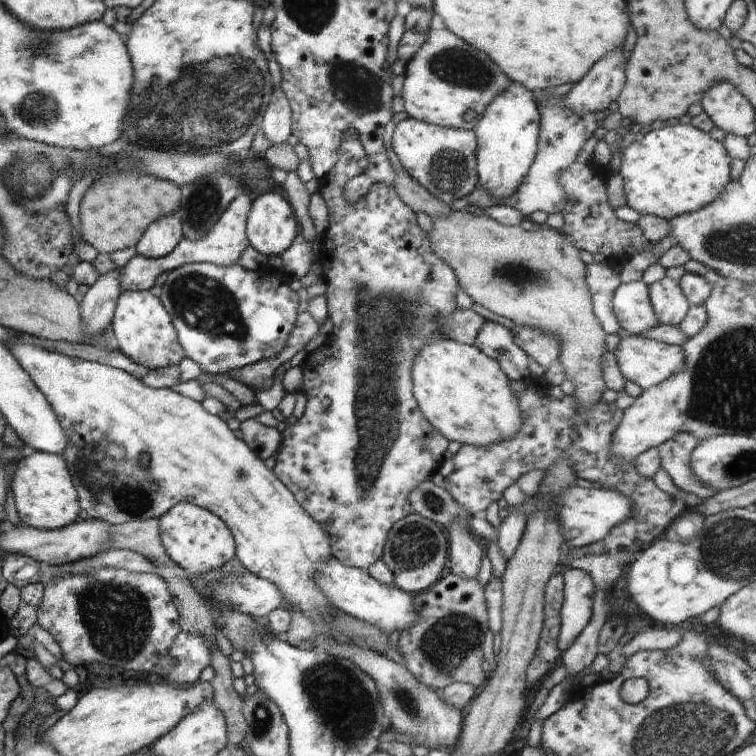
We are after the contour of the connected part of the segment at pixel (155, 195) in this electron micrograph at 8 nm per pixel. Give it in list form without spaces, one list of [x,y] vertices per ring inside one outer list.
[[[108,172],[86,190],[80,205],[82,238],[99,253],[132,248],[146,228],[160,216],[178,214],[180,187],[167,180],[158,180],[142,172]]]

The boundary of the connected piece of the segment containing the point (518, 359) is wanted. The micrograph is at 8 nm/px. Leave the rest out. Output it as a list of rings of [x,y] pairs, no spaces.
[[[487,320],[473,345],[488,358],[499,362],[500,368],[504,370],[510,381],[529,379],[532,377],[528,370],[530,358],[514,344],[510,332],[508,323]]]

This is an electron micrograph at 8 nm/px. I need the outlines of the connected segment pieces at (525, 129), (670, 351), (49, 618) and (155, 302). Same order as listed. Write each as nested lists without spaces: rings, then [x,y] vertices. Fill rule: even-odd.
[[[512,84],[498,94],[484,110],[480,122],[474,128],[477,136],[478,185],[490,192],[494,198],[512,198],[520,188],[522,180],[530,170],[530,165],[538,152],[540,112],[534,94],[524,85]]]
[[[636,334],[620,338],[614,354],[625,380],[636,382],[643,391],[668,380],[672,374],[676,374],[676,370],[682,368],[682,362],[684,362],[684,350],[681,346],[672,346],[654,338]]]
[[[108,567],[65,574],[62,578],[56,576],[44,586],[42,602],[35,609],[37,624],[51,634],[61,649],[62,658],[77,670],[80,664],[102,662],[126,670],[153,672],[158,658],[168,654],[174,638],[181,631],[174,598],[166,582],[156,573],[135,573]]]
[[[154,290],[121,292],[113,314],[112,330],[118,341],[119,350],[144,368],[158,370],[158,368],[179,366],[180,362],[186,358],[184,348],[178,342],[171,316],[166,312]]]

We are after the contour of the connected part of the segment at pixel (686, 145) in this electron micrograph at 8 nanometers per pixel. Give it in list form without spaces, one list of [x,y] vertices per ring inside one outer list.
[[[687,120],[664,124],[660,129],[649,131],[642,142],[634,141],[620,153],[622,161],[619,173],[624,182],[624,202],[641,215],[652,214],[672,220],[682,214],[692,214],[716,200],[724,192],[724,186],[730,182],[730,162],[733,158],[724,145],[712,138],[710,133],[706,134],[688,124]]]

